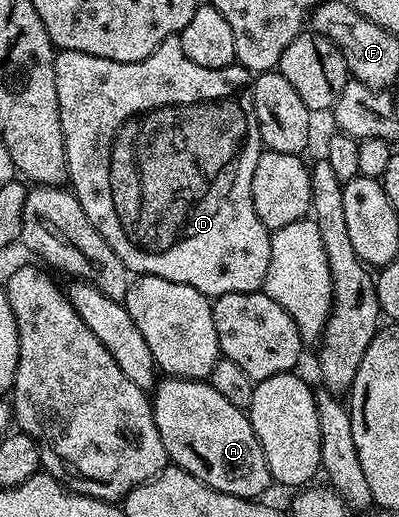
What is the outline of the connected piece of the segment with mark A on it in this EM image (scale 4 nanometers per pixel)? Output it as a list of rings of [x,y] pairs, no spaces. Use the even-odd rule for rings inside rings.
[[[168,376],[157,381],[150,401],[154,424],[171,465],[181,466],[218,492],[239,498],[259,499],[273,485],[252,421],[245,411],[223,398],[211,381]]]

